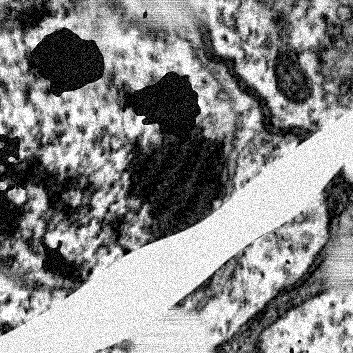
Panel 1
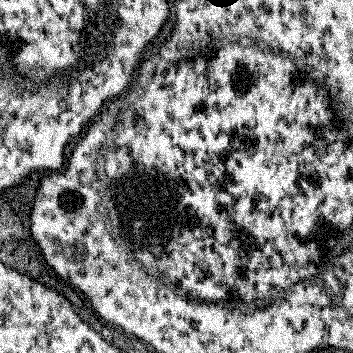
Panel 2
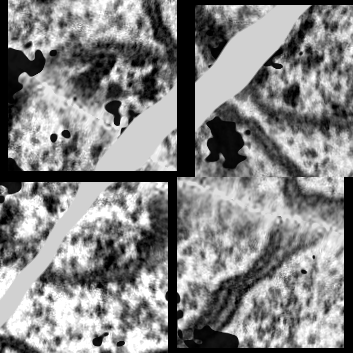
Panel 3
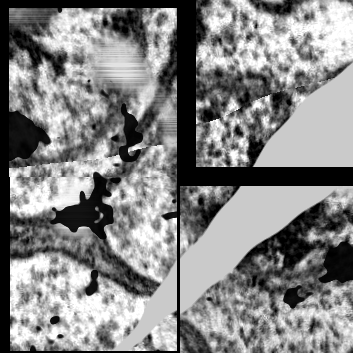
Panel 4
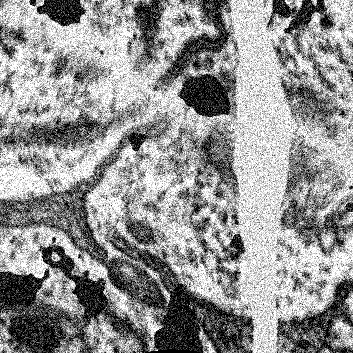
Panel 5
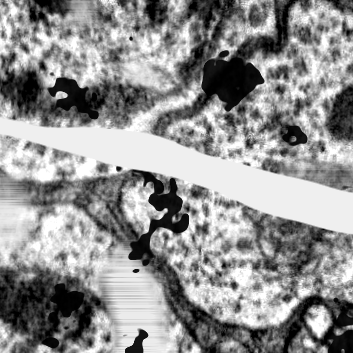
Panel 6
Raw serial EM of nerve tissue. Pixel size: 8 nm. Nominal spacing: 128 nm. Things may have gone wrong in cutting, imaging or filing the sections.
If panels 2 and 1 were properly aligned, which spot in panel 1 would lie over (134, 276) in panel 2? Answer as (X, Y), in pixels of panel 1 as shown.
(211, 287)

